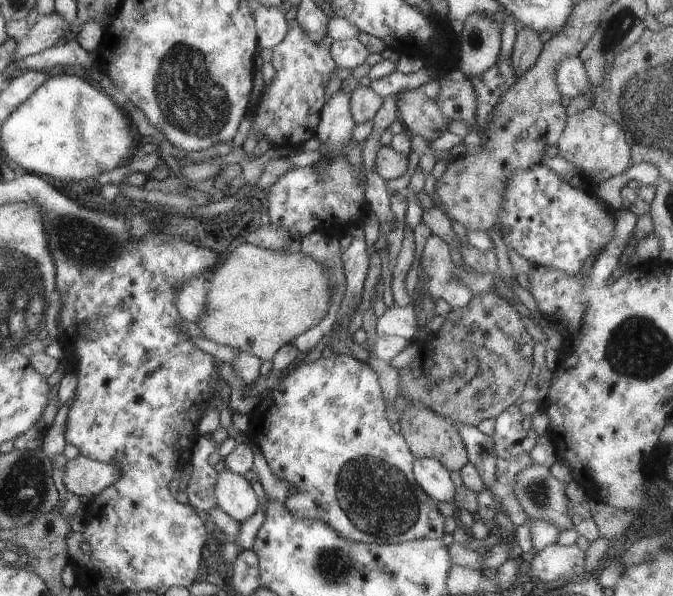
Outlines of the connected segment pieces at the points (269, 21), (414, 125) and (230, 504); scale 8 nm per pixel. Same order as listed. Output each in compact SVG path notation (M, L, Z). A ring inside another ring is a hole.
M260 4L252 13L256 28L257 49L273 48L279 44L289 25L285 21L279 6L266 7Z
M421 88L405 89L398 92L396 94L396 110L399 111L399 116L401 116L401 120L403 120L409 132L421 136L428 142L435 140L435 138L447 131L447 124L450 120L439 112L435 101L427 97Z
M218 466L218 477L214 486L214 497L216 505L240 524L259 506L249 481L220 466Z

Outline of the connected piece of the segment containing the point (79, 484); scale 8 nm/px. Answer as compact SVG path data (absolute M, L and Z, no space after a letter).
M83 455L67 459L62 470L62 481L68 496L76 494L80 499L88 501L99 494L120 473L112 460L94 461Z

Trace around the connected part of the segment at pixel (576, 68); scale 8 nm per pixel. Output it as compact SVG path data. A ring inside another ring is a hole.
M567 57L558 62L555 68L554 81L557 92L569 99L579 94L583 95L590 90L587 73L577 57Z

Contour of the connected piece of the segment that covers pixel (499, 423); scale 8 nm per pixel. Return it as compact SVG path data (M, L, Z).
M513 403L495 417L491 437L496 458L494 475L499 484L512 487L519 471L536 464L529 457L537 436L531 429L531 415L521 413Z

